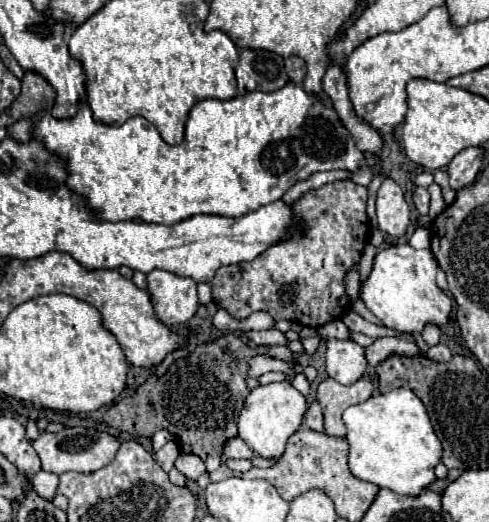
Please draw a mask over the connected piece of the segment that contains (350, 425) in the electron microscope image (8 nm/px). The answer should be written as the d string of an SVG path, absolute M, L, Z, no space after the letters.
M396 388L370 396L366 402L348 406L342 414L348 442L348 468L358 480L416 496L436 480L434 466L440 462L442 444L436 438L426 406L410 388Z

